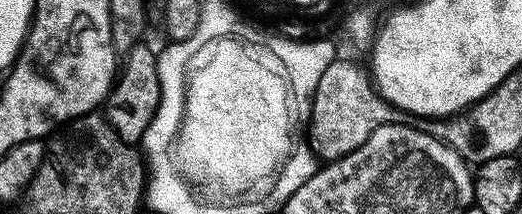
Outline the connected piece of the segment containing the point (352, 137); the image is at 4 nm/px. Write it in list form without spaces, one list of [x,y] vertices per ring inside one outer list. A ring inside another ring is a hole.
[[[330,64],[311,98],[308,114],[307,134],[314,155],[323,162],[329,163],[366,142],[369,135],[372,135],[372,131],[376,129],[374,101],[378,99],[376,89],[370,93],[354,93],[354,89],[346,89],[346,93],[342,93],[342,69],[334,69]]]

